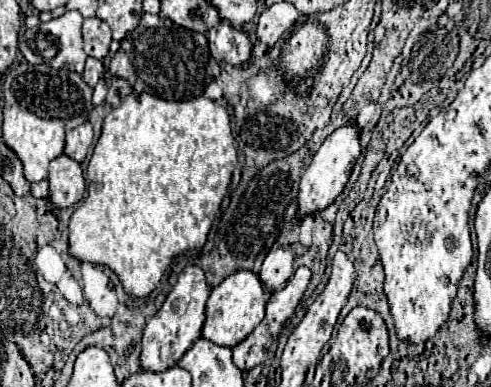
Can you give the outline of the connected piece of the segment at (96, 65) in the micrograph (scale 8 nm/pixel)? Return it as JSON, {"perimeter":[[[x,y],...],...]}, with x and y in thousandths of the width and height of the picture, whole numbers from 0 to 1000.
{"perimeter":[[[177,150],[173,181],[169,181],[169,207],[189,227],[206,202],[210,202],[210,160],[198,150]]]}

